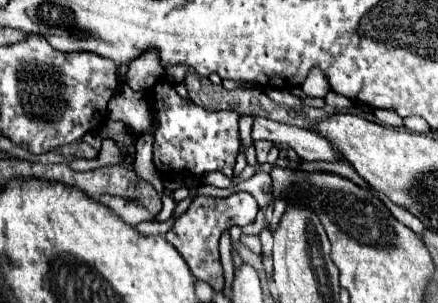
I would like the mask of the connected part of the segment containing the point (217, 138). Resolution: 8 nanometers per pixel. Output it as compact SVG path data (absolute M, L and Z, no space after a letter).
M155 84L151 88L151 110L157 120L153 142L155 168L163 174L189 172L195 176L219 170L231 178L239 152L239 114L232 110L209 111L189 104L173 88L173 84Z

